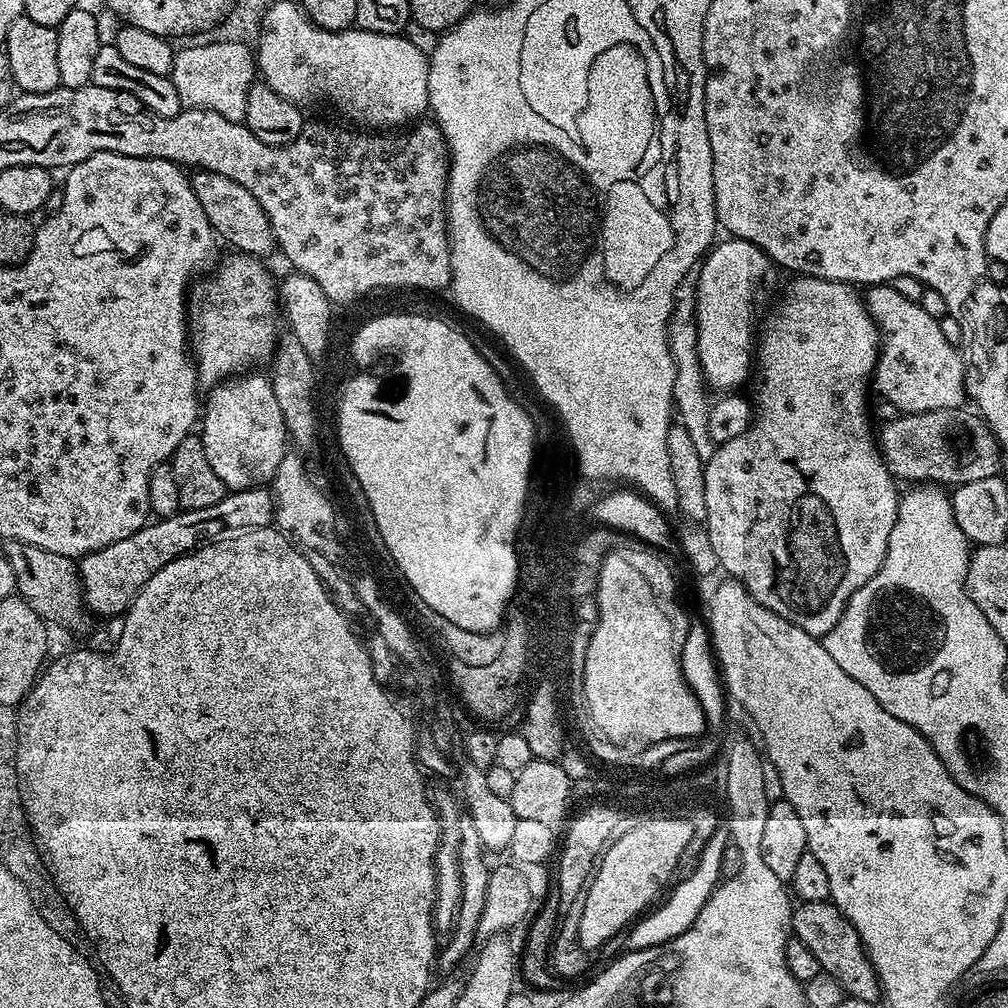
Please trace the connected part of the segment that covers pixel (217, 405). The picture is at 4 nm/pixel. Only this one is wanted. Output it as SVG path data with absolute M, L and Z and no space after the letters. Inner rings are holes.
M240 374L235 378L225 379L211 389L212 397L205 408L203 405L202 427L198 432L214 474L222 478L225 489L234 492L267 485L278 470L278 462L282 462L290 448L290 434L284 425L282 410L278 410L278 398L274 398L271 379L267 375L248 375L252 374Z

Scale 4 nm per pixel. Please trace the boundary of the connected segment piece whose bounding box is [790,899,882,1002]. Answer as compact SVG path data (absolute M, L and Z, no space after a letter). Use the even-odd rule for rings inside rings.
M831 900L797 903L792 909L790 932L805 944L820 963L821 969L832 975L848 996L862 998L862 1002L877 1002L881 999L880 979L858 938L858 930L848 924L848 919L832 905Z

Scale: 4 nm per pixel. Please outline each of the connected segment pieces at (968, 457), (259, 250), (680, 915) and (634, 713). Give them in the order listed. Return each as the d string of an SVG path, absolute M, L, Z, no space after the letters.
M967 407L930 410L929 412L909 412L897 415L897 420L879 425L878 447L886 466L897 481L931 482L937 486L957 486L978 482L979 479L1001 475L1003 451L996 436L989 430L983 417L975 411L967 412Z
M193 171L190 176L194 198L202 210L206 210L206 218L210 226L216 231L217 237L229 244L229 249L237 253L254 256L257 258L268 258L271 252L277 251L274 230L270 226L270 218L258 206L258 198L246 190L246 186L238 186L234 178L226 178L226 174L214 174L213 172Z
M719 826L714 830L714 834L709 838L709 841L706 842L705 849L702 850L697 865L694 867L694 872L684 881L675 884L671 889L672 893L669 891L651 911L641 915L627 929L626 935L623 937L623 940L625 939L623 947L628 950L651 948L654 944L663 944L665 940L673 939L686 931L694 922L694 918L698 918L702 906L706 906L706 902L721 883L722 869L725 867L726 853L729 851L729 848L728 829L727 827Z
M607 555L600 561L596 580L597 618L585 658L584 700L590 704L590 711L596 712L596 720L600 720L600 728L604 728L608 736L631 734L658 741L663 736L675 736L683 742L691 741L691 736L703 737L706 725L702 706L684 681L680 660L670 658L664 631L656 622L658 614L652 604L653 595L647 595L650 591L644 585L647 575L640 568L632 572L629 565L613 562Z

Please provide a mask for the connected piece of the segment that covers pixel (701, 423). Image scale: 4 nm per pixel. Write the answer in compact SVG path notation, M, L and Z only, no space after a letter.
M686 278L680 283L676 292L676 306L672 310L672 317L668 323L668 345L670 354L674 358L674 394L672 402L678 423L689 431L690 439L702 460L712 456L714 445L708 429L708 410L710 407L709 393L706 391L704 371L698 358L698 330L696 329L696 285Z

